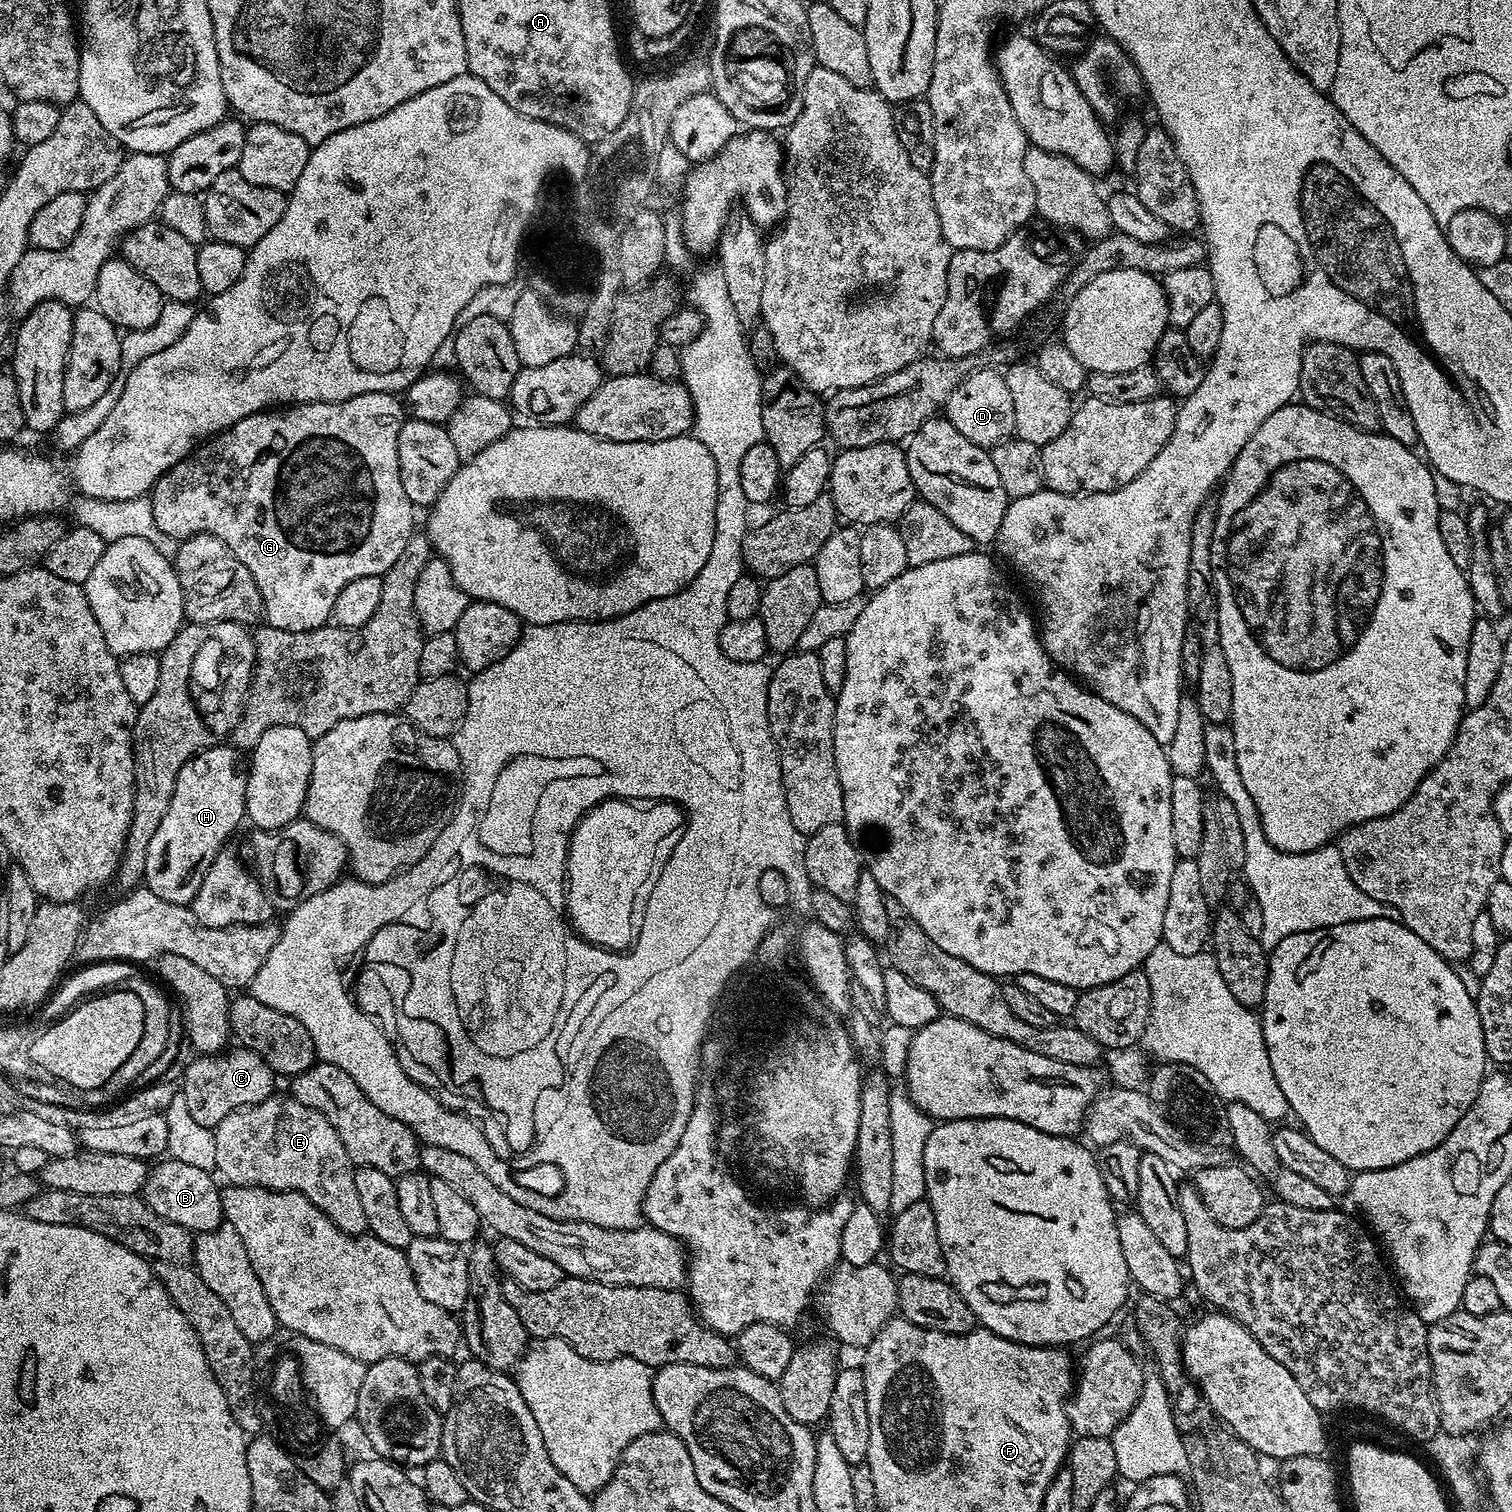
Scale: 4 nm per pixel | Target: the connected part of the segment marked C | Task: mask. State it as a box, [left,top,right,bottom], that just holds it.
[182,1046,278,1130]

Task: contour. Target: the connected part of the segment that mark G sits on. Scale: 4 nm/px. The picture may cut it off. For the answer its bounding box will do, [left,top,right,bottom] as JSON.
[150,392,414,632]

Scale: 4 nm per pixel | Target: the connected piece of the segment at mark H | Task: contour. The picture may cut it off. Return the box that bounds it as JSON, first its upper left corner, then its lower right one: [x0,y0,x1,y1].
[143,743,248,905]

